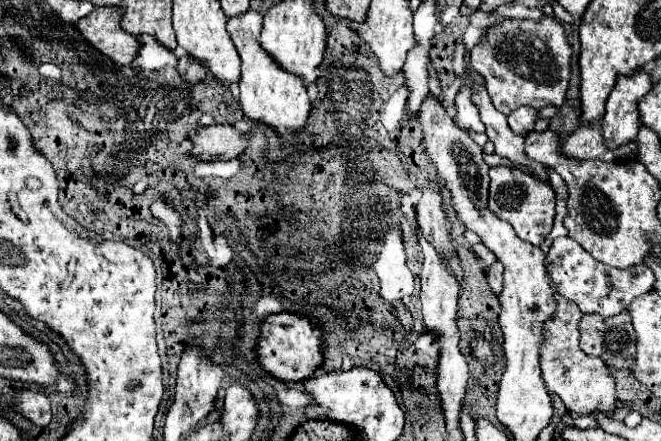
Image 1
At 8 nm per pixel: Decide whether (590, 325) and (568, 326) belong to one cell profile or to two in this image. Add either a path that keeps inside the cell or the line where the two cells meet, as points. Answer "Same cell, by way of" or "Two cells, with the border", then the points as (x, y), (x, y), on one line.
Two cells, with the border (584, 314), (579, 325), (581, 349), (587, 355), (600, 357), (612, 372)

